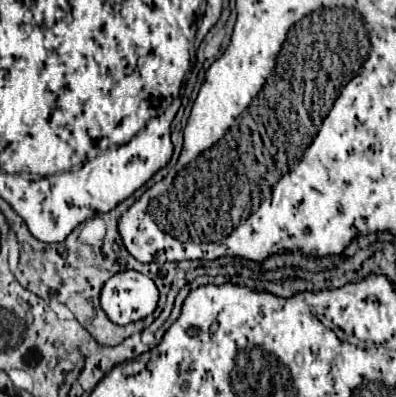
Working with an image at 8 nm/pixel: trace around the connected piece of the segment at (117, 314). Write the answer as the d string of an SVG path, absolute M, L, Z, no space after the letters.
M120 271L104 283L100 305L112 323L128 325L154 313L158 289L138 271Z

